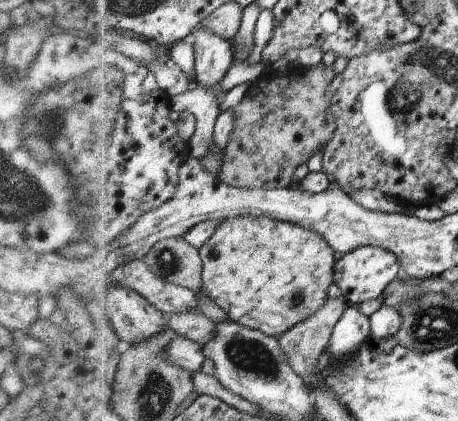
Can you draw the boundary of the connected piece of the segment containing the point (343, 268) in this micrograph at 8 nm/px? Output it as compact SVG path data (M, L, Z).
M366 245L341 256L336 265L336 284L343 290L348 306L379 298L389 284L402 275L398 256L383 247Z

